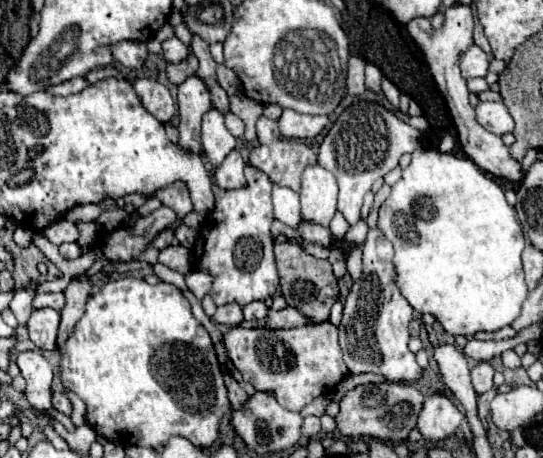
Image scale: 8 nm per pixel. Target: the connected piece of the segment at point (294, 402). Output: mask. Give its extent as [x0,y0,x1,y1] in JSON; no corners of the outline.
[224,322,348,412]

